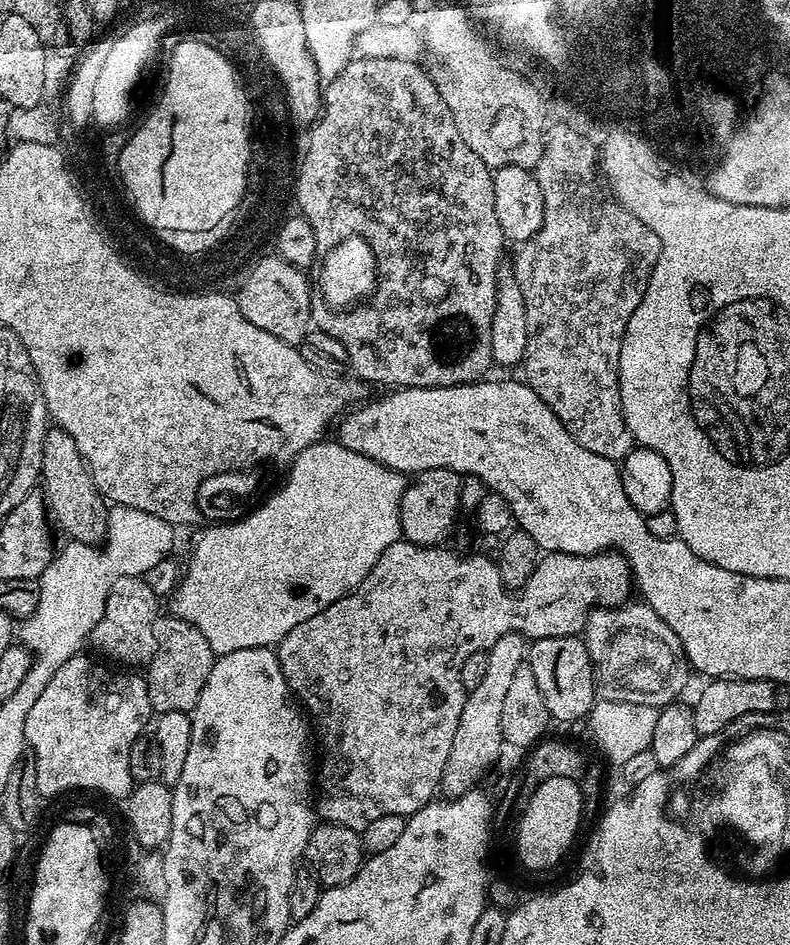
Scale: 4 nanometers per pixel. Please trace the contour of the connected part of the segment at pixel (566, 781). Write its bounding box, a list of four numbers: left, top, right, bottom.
[516,778,583,872]

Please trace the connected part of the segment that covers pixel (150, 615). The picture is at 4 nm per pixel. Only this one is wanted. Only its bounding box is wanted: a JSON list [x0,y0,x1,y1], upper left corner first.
[87,576,160,670]

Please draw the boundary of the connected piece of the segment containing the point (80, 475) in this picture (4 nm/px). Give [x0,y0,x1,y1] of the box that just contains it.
[40,426,109,546]

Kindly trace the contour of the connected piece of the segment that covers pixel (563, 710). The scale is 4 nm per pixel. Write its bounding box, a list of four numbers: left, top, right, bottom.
[526,636,598,721]

